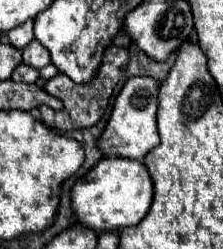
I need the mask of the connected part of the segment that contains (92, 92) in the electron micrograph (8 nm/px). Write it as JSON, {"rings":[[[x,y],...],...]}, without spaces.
{"rings":[[[109,46],[103,54],[103,62],[101,62],[101,68],[99,68],[99,74],[95,80],[87,82],[87,84],[75,84],[69,76],[65,74],[57,74],[55,78],[51,78],[47,84],[45,84],[45,90],[63,100],[63,110],[55,112],[53,108],[49,106],[39,106],[39,112],[41,112],[41,120],[49,126],[49,128],[55,128],[59,132],[67,132],[67,130],[75,130],[75,128],[91,128],[99,122],[99,118],[103,116],[107,104],[109,104],[109,98],[113,94],[113,88],[115,84],[121,80],[121,76],[125,74],[125,68],[129,64],[129,50],[127,48],[117,48],[117,46]]]}

